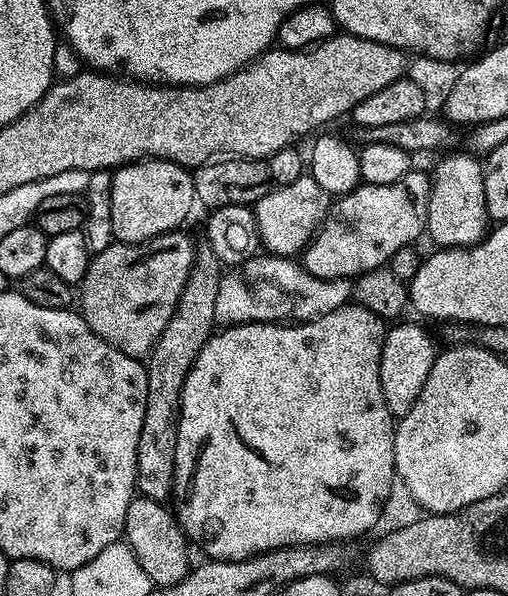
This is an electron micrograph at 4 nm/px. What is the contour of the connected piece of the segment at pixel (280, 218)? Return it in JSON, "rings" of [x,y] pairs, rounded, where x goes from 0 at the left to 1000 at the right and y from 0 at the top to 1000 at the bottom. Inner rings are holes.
{"rings":[[[596,295],[547,319],[535,319],[502,342],[506,388],[514,413],[537,430],[585,430],[616,403],[632,383],[652,344],[650,327],[640,324],[612,295]]]}

